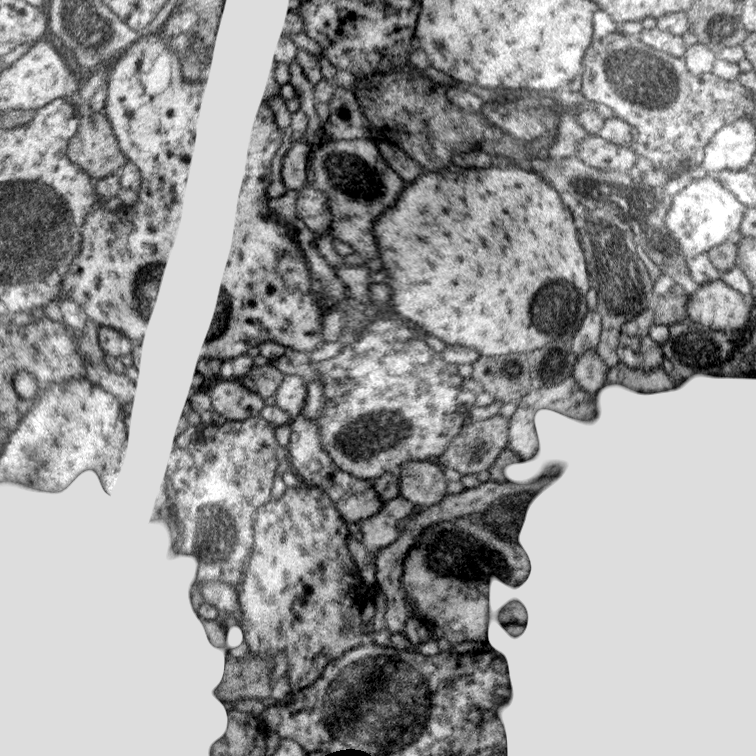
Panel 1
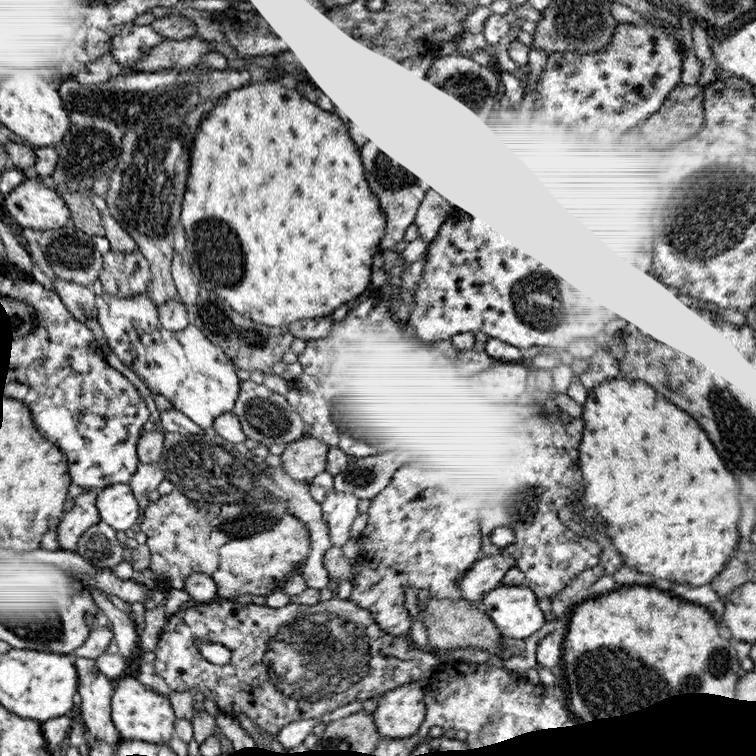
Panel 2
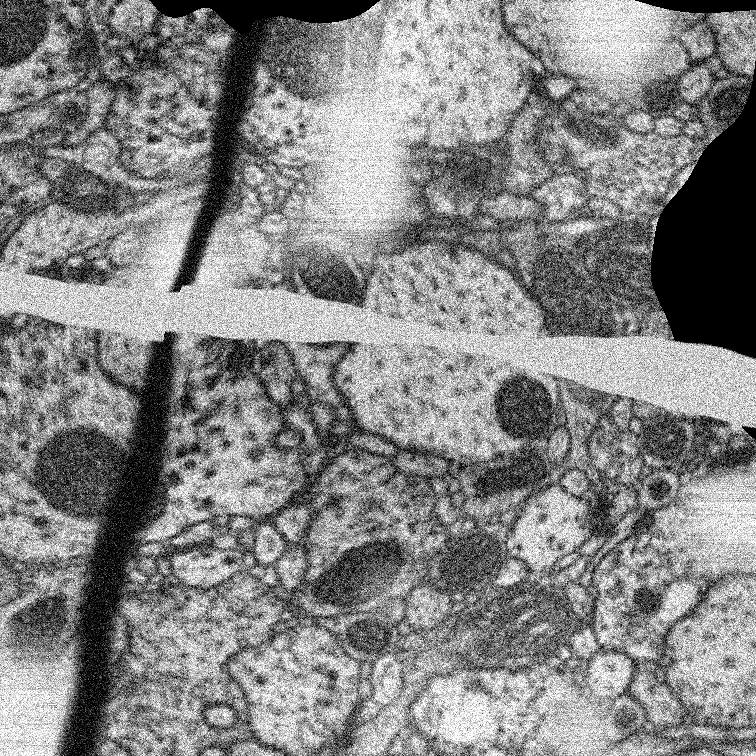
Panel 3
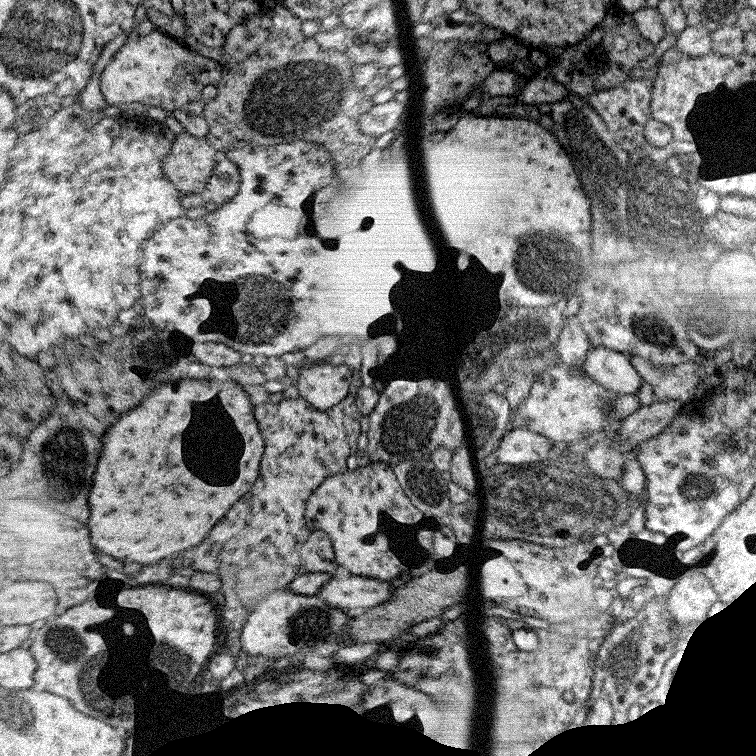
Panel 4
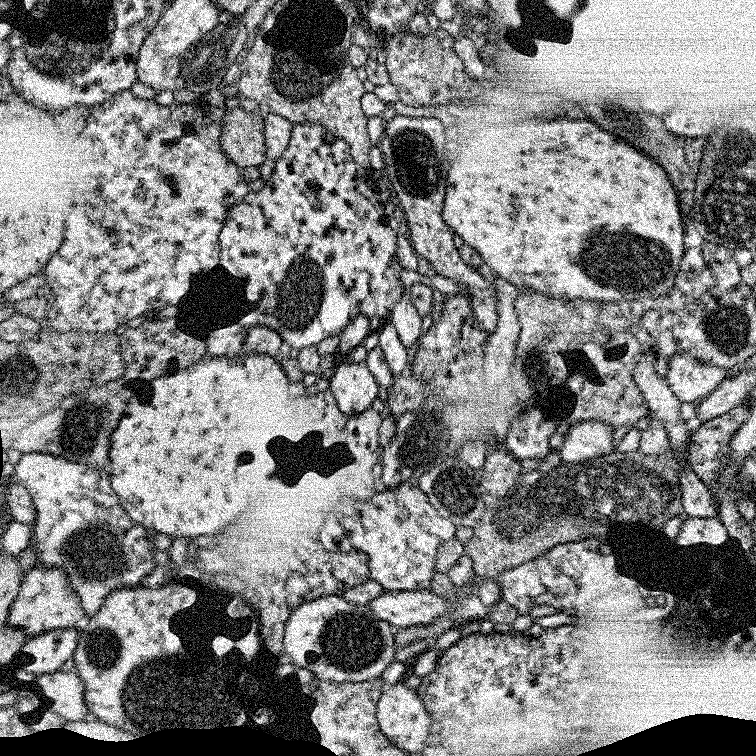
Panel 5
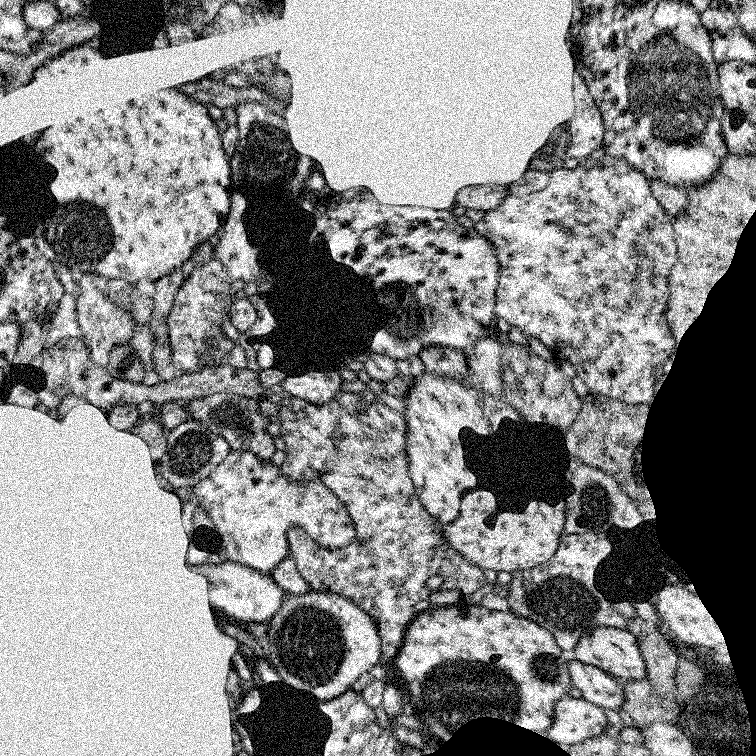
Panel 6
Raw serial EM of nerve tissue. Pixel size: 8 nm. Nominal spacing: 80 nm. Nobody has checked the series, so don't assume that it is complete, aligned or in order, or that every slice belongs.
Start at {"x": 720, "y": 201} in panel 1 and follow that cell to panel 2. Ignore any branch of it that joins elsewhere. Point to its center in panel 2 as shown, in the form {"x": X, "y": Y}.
{"x": 27, "y": 105}

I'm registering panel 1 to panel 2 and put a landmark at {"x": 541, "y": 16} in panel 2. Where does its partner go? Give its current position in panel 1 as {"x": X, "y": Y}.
{"x": 287, "y": 77}

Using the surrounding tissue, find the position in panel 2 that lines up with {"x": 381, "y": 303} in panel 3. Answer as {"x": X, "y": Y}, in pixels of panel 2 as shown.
{"x": 339, "y": 176}

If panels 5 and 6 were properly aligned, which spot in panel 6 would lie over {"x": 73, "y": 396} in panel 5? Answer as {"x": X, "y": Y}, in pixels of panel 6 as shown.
{"x": 605, "y": 471}

